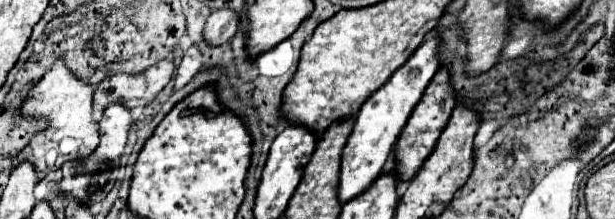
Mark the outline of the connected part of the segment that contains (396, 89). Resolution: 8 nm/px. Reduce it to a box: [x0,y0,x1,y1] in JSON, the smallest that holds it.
[339,33,441,203]

